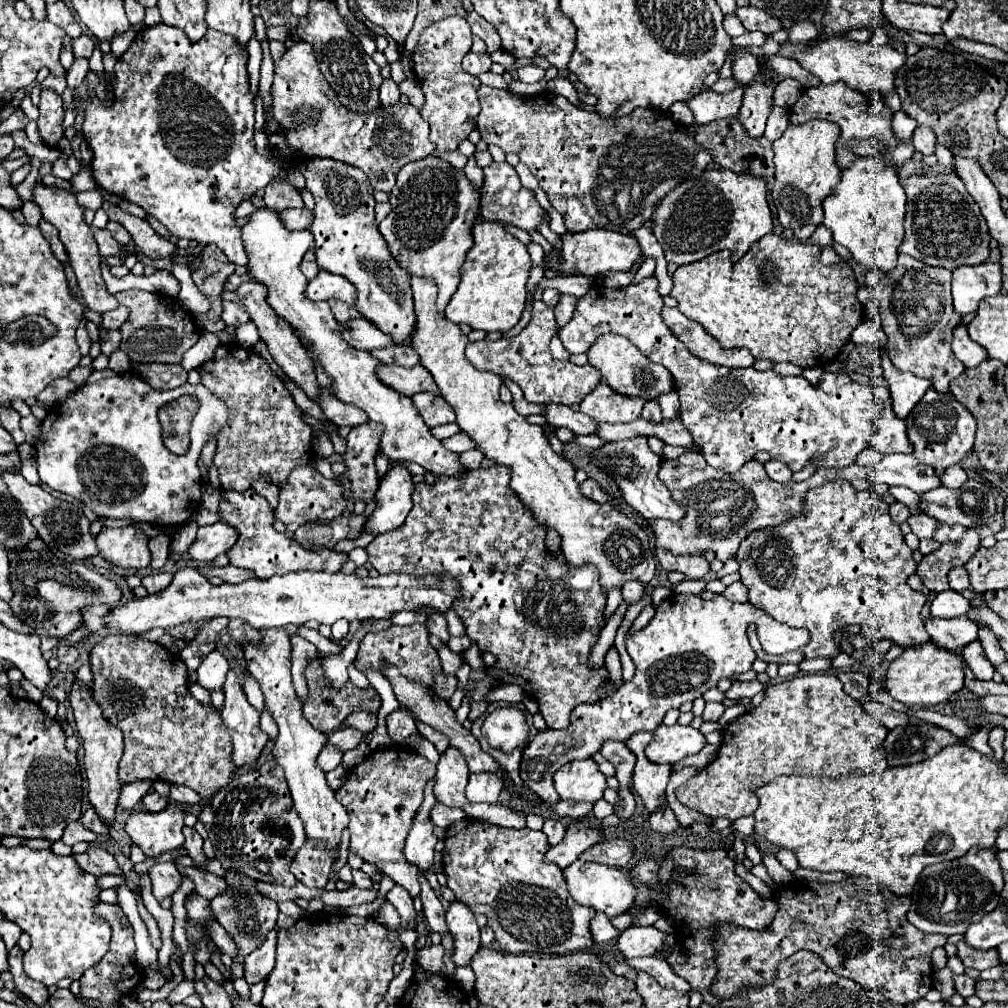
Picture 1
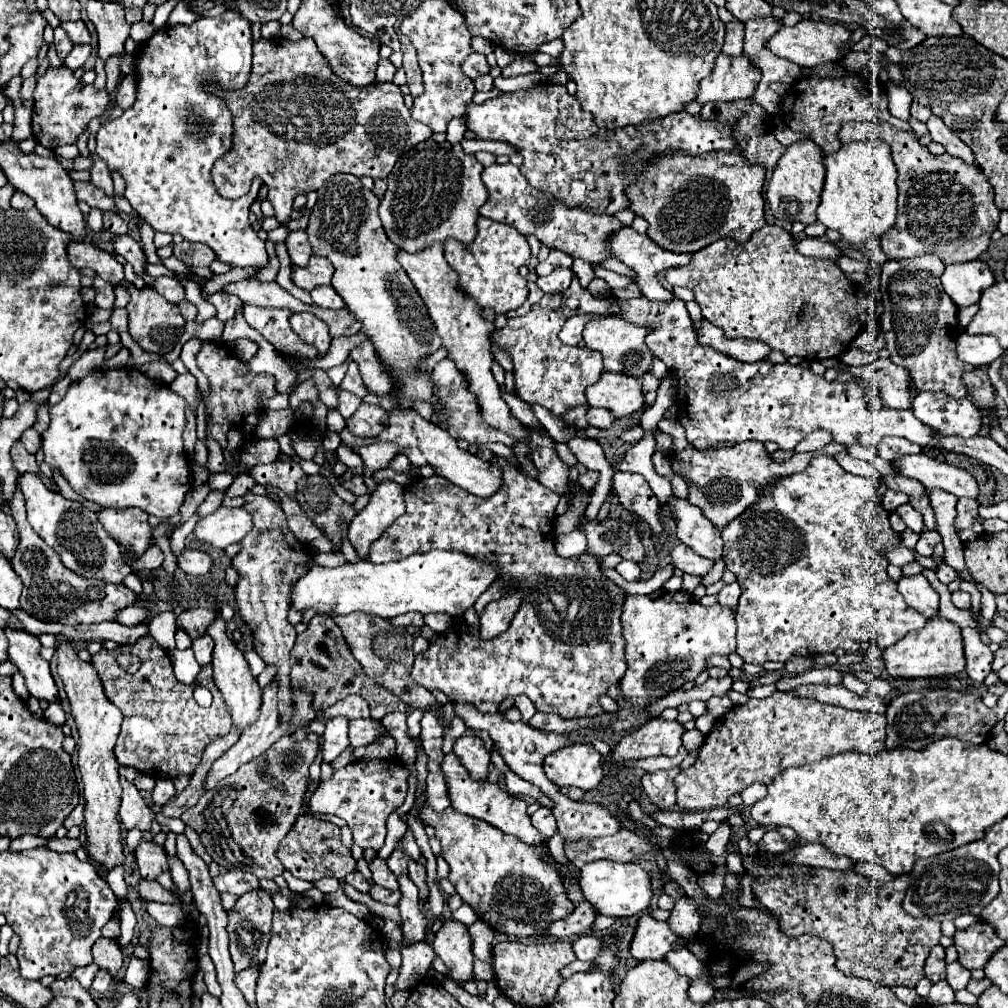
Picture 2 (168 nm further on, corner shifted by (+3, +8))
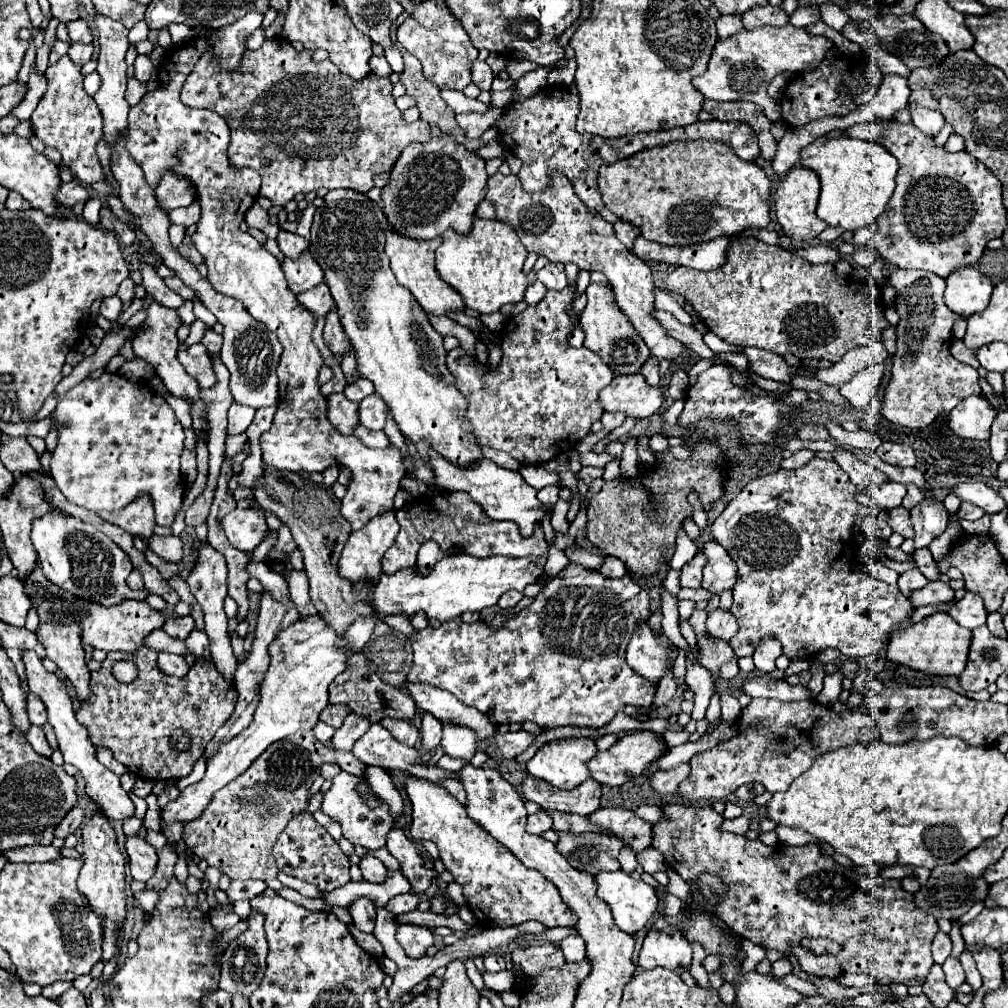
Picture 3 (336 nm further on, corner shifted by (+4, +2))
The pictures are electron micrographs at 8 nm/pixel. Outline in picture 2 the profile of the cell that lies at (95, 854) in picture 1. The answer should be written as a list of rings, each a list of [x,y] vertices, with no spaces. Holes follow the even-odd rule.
[[[53,837],[49,843],[47,843],[49,849],[57,851],[57,853],[75,853],[77,849],[83,847],[83,843],[79,839],[69,839],[69,837],[63,837],[63,839],[57,839]]]

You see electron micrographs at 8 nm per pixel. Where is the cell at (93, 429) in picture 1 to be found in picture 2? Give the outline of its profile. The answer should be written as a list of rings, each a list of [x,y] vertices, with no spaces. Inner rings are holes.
[[[103,369],[69,385],[67,395],[49,409],[51,423],[43,433],[45,463],[59,469],[69,485],[101,507],[139,507],[149,515],[167,519],[179,513],[185,495],[191,491],[189,459],[183,449],[187,401],[169,385],[155,383],[137,369]]]

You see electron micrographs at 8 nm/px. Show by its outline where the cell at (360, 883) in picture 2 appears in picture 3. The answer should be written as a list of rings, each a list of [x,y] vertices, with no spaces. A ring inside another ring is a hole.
[[[358,899],[352,907],[350,907],[350,915],[354,925],[364,931],[364,933],[372,933],[372,925],[376,921],[376,907],[372,901],[366,899]]]

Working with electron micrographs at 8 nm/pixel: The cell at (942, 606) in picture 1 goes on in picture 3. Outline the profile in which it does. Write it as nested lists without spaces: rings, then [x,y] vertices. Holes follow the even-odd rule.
[[[966,593],[960,601],[956,601],[950,609],[948,609],[948,615],[960,623],[962,627],[968,627],[968,629],[976,629],[976,627],[982,627],[986,623],[986,617],[988,617],[988,611],[984,607],[984,601],[980,595],[976,593]]]

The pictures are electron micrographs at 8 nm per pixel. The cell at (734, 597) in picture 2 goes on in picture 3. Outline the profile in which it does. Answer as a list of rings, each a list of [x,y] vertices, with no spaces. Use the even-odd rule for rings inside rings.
[[[716,609],[714,613],[708,615],[706,619],[706,629],[712,637],[716,639],[722,639],[722,641],[730,641],[736,631],[738,631],[738,625],[736,625],[736,619],[730,611],[722,611],[722,609]]]

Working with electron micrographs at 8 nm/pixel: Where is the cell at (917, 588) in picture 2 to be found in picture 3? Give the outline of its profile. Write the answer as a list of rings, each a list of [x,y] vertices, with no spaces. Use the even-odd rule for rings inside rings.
[[[908,569],[908,571],[904,571],[904,573],[900,575],[900,579],[898,579],[898,587],[900,587],[900,591],[902,591],[906,597],[910,597],[912,591],[922,589],[926,583],[928,583],[926,577],[924,577],[918,569]]]

